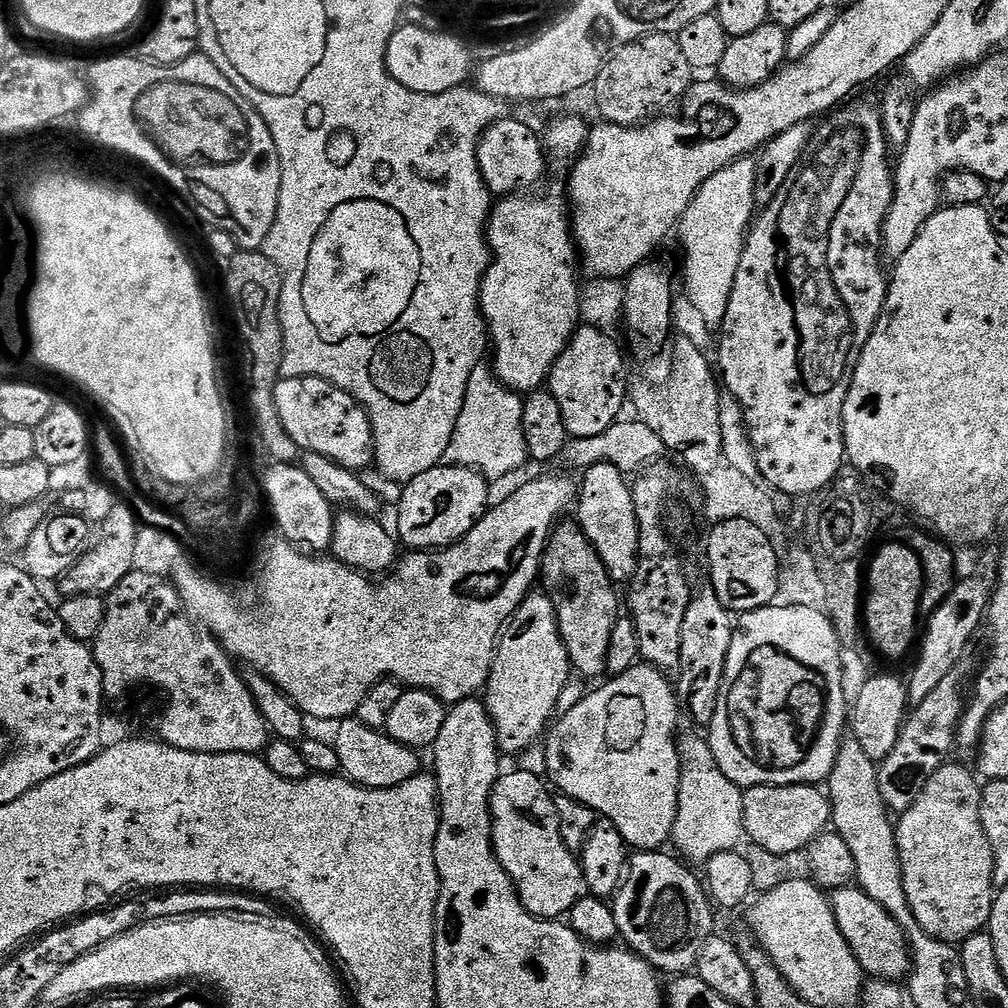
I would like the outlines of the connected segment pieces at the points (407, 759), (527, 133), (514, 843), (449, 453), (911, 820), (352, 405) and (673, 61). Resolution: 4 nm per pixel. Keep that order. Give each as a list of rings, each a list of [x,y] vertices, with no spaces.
[[[355,718],[341,720],[335,728],[334,747],[338,754],[340,772],[353,784],[360,784],[364,788],[393,788],[421,775],[421,753],[415,748],[402,746],[402,742],[394,742],[394,738],[390,738],[387,732],[366,726]]]
[[[501,118],[495,120],[480,137],[480,145],[476,148],[476,157],[480,167],[480,176],[493,197],[503,198],[513,194],[532,190],[544,176],[544,156],[546,148],[536,137],[536,132],[528,124],[520,120]]]
[[[505,771],[492,791],[492,845],[526,910],[544,920],[567,917],[585,891],[579,859],[564,847],[553,793],[541,777]]]
[[[482,362],[474,368],[466,384],[466,395],[462,402],[462,411],[455,422],[454,434],[450,443],[442,454],[440,464],[443,467],[475,468],[485,479],[493,480],[505,476],[509,472],[520,469],[529,461],[526,438],[522,430],[522,410],[524,409],[523,397],[513,390],[505,387],[496,377],[495,371]]]
[[[946,762],[924,784],[922,794],[913,804],[899,813],[895,821],[896,846],[900,855],[902,882],[906,902],[922,930],[942,942],[959,946],[975,932],[983,932],[990,922],[994,899],[994,858],[990,842],[986,842],[986,830],[982,830],[980,817],[981,781],[971,767]]]
[[[285,376],[277,381],[273,398],[282,426],[300,450],[322,454],[322,458],[330,458],[330,462],[353,470],[373,463],[370,418],[364,406],[346,394],[346,390],[320,376]]]
[[[653,32],[616,49],[605,60],[594,85],[596,108],[609,124],[639,126],[671,113],[693,83],[694,69],[682,54],[679,39],[667,32]]]

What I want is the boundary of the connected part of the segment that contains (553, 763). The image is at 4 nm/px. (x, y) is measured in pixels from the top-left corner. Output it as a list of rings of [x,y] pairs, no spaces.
[[[638,662],[630,670],[626,670],[626,674],[611,677],[601,688],[589,691],[582,698],[582,702],[578,702],[578,706],[574,706],[574,710],[563,713],[551,725],[550,731],[547,733],[546,741],[543,745],[546,754],[546,766],[548,767],[547,779],[554,785],[555,791],[562,796],[569,796],[578,802],[582,802],[586,806],[590,806],[603,819],[614,822],[614,826],[618,830],[618,834],[622,834],[624,843],[629,849],[639,850],[642,852],[654,852],[665,847],[669,843],[672,835],[672,827],[674,826],[674,818],[678,814],[678,786],[680,785],[680,755],[676,749],[678,743],[678,731],[676,732],[676,723],[679,722],[680,716],[682,720],[682,705],[677,697],[676,689],[673,681],[668,681],[663,671],[659,668],[653,668],[651,664]]]

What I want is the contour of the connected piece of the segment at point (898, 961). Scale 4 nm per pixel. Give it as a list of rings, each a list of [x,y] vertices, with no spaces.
[[[859,886],[835,889],[830,903],[838,930],[842,930],[846,946],[850,946],[854,958],[858,958],[860,969],[878,980],[903,981],[910,971],[910,953],[902,926],[898,926],[898,922],[894,922],[894,918],[890,918],[890,914],[886,914],[886,910],[882,910],[882,906],[878,906],[878,902]]]

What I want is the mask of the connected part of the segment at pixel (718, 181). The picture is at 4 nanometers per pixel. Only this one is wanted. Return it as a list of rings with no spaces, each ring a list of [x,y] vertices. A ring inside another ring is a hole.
[[[755,159],[733,160],[718,170],[718,174],[706,178],[678,225],[680,244],[684,247],[684,288],[688,291],[688,300],[693,310],[712,326],[719,326],[726,318],[738,262],[744,258],[746,237],[758,206],[754,194],[755,177]]]

